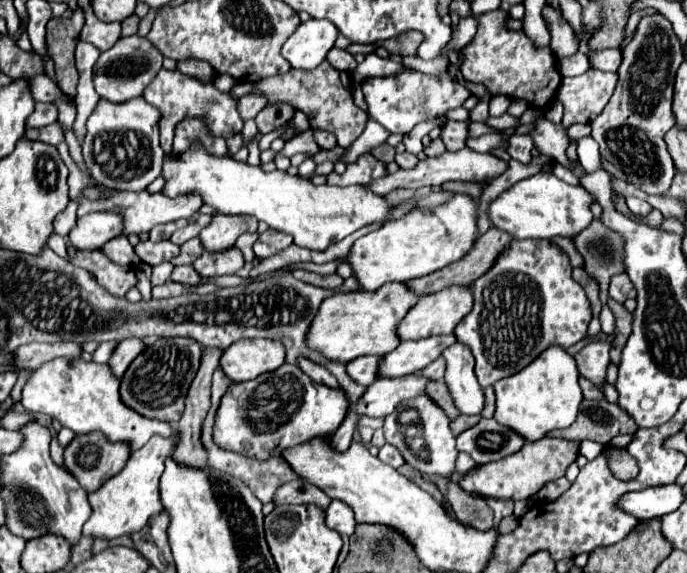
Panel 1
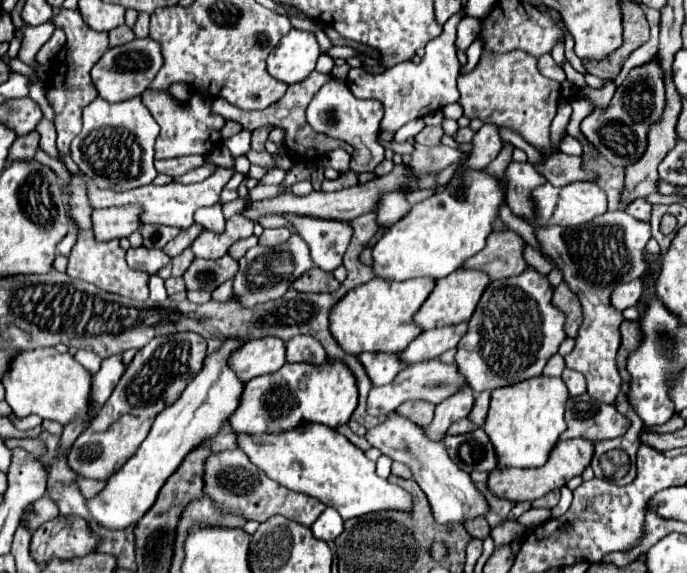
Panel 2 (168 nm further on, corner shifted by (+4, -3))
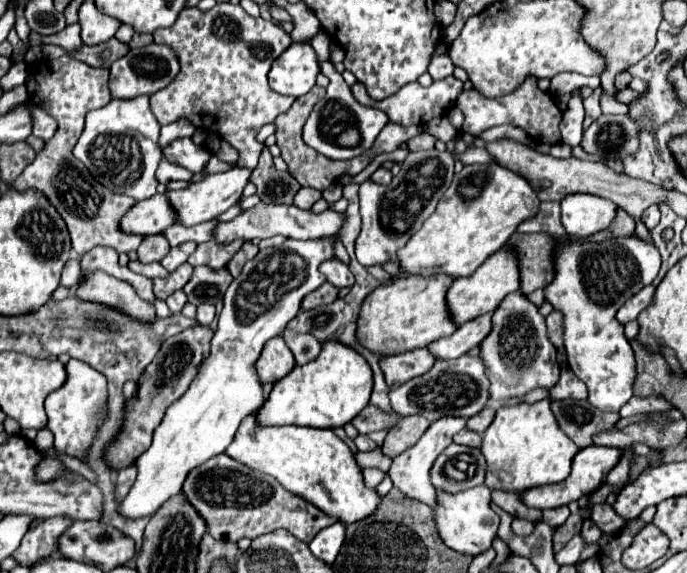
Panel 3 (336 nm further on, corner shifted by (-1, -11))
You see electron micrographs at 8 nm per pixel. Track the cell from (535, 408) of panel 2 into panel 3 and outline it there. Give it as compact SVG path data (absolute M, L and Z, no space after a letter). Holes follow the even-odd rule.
M541 399L537 403L521 401L517 405L501 405L483 435L481 451L487 459L485 485L489 489L515 493L563 481L571 471L571 459L579 447L557 427L557 419L551 411L551 399Z

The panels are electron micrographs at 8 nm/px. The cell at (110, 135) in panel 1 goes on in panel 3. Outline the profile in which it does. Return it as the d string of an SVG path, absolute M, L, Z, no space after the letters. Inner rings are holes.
M141 95L129 101L111 101L101 109L87 113L85 129L79 137L73 155L89 169L89 173L109 187L113 193L133 197L137 201L149 199L157 193L155 171L161 163L159 129L155 115L149 109L149 97Z

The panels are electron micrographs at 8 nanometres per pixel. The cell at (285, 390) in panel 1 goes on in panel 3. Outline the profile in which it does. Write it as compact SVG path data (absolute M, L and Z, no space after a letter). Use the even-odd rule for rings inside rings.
M329 341L323 345L317 361L311 361L307 365L295 365L289 375L273 385L263 407L259 407L259 411L255 413L257 425L305 425L321 429L343 427L369 405L371 387L373 377L365 359L349 347L337 341Z

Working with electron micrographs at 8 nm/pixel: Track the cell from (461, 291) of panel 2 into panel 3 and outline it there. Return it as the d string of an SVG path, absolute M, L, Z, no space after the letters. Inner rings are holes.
M501 249L493 259L485 259L485 263L469 275L469 279L455 279L453 285L447 291L447 307L449 317L455 325L463 325L469 319L475 319L477 315L491 313L505 295L519 289L519 271L517 271L517 257L511 249Z

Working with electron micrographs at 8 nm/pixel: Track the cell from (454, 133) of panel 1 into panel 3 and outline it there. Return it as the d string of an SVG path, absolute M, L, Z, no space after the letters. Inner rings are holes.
M419 133L417 137L413 137L411 141L407 141L407 147L409 147L409 151L421 151L421 149L433 149L435 147L435 137L433 135L429 135L429 133Z

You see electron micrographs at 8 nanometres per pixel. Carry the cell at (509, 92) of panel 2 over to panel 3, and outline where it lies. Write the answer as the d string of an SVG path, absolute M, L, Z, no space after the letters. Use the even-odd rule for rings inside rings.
M533 77L525 79L525 83L521 83L521 87L517 87L517 91L511 91L509 95L503 95L501 99L489 99L475 89L463 91L461 97L457 99L457 107L465 115L463 133L471 133L473 137L479 137L489 127L507 123L507 125L515 125L515 127L525 129L539 143L547 143L547 145L561 143L561 133L559 133L561 109L549 91L541 91L537 87L537 81Z

